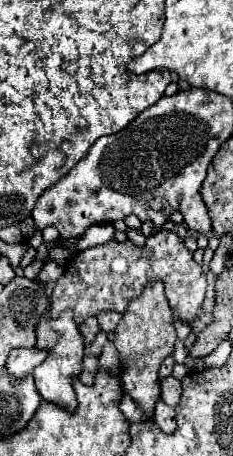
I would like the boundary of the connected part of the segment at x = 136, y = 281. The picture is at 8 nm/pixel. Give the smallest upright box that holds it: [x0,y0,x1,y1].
[51,230,207,326]

